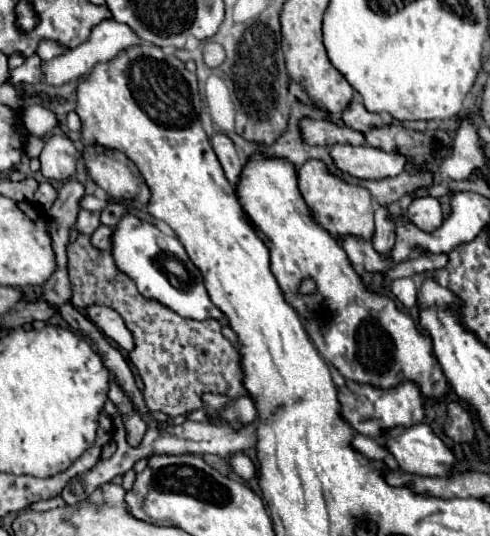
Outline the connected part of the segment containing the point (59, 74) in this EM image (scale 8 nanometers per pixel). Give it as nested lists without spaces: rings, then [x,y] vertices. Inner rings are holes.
[[[103,19],[99,25],[95,25],[91,29],[91,35],[85,43],[77,45],[75,49],[67,51],[65,55],[53,57],[51,61],[41,61],[43,81],[47,85],[63,85],[69,81],[77,81],[81,75],[89,73],[89,67],[93,67],[93,63],[103,63],[105,59],[113,59],[113,55],[117,55],[117,51],[123,51],[125,47],[133,47],[133,43],[141,43],[141,39],[137,39],[137,35],[133,35],[133,31],[129,31],[129,27],[125,27],[123,23],[117,23],[115,19]]]

